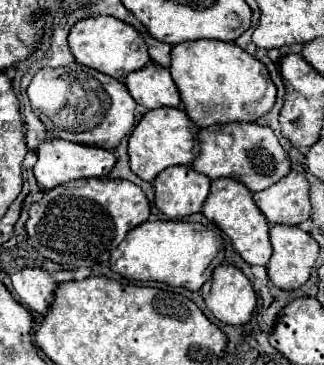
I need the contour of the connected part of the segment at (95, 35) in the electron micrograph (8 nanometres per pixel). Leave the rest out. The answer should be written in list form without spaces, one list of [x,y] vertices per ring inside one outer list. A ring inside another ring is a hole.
[[[90,16],[90,18],[76,22],[70,30],[68,44],[70,44],[70,50],[78,64],[94,68],[94,70],[108,74],[112,78],[118,78],[118,80],[124,80],[130,72],[140,70],[142,66],[150,64],[150,56],[146,52],[144,38],[136,32],[136,28],[132,28],[130,24],[126,24],[118,18],[112,18],[112,16]]]

